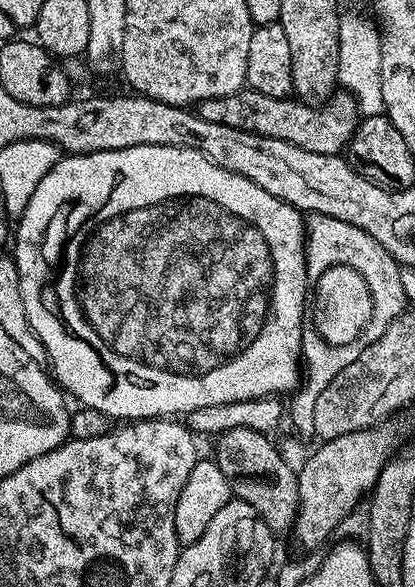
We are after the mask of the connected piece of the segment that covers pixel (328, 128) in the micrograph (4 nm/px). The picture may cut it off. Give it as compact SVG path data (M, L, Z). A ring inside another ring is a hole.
M255 91L255 116L263 116L263 124L255 120L255 133L274 140L283 140L295 144L306 152L338 155L351 138L357 126L358 107L352 95L334 93L323 108L311 108L299 102L294 103L291 98L267 96L263 92Z

